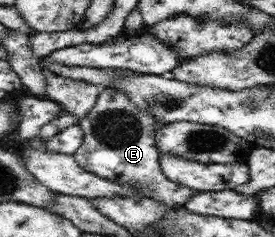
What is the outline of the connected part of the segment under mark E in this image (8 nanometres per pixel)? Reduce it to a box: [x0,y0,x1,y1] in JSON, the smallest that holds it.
[73,87,202,209]

